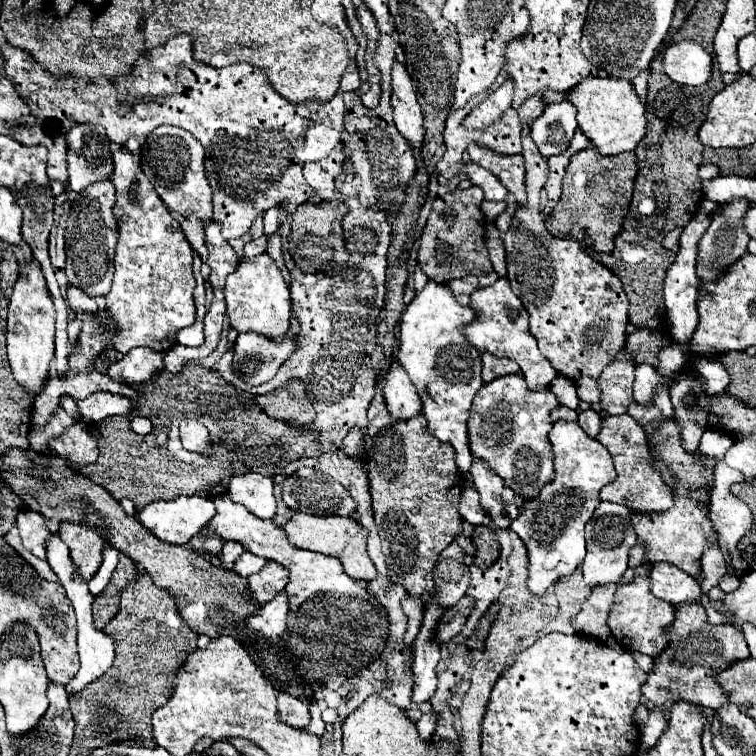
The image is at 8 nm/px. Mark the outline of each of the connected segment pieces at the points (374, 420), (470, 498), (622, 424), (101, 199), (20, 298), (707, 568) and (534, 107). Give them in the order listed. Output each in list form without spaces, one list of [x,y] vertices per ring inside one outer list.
[[[380,387],[376,389],[374,401],[372,401],[370,409],[368,409],[368,419],[370,419],[370,425],[368,425],[368,433],[370,433],[370,435],[374,435],[374,433],[378,433],[382,427],[386,427],[386,425],[388,425],[388,423],[386,423],[388,419],[390,419],[390,423],[394,421],[394,417],[388,415],[388,407],[386,407],[384,393],[382,393]]]
[[[464,487],[462,499],[460,499],[460,515],[464,521],[472,525],[482,525],[484,523],[484,511],[480,507],[480,497],[474,487]]]
[[[606,415],[598,441],[610,451],[616,471],[618,471],[616,481],[602,487],[600,491],[602,501],[620,503],[628,507],[630,511],[638,511],[638,513],[662,513],[662,511],[668,511],[670,505],[674,505],[672,491],[662,481],[660,473],[654,469],[642,425],[638,425],[630,415],[618,415],[618,417]]]
[[[102,179],[102,181],[88,185],[82,193],[76,193],[76,197],[70,205],[70,213],[68,213],[68,221],[66,221],[66,269],[64,271],[66,271],[68,281],[72,285],[84,289],[90,297],[106,295],[112,285],[114,251],[116,251],[116,241],[118,241],[118,221],[112,213],[114,201],[116,201],[114,183],[110,179]]]
[[[36,259],[20,265],[18,281],[8,305],[8,361],[14,379],[28,389],[38,393],[44,389],[50,377],[50,363],[54,359],[54,331],[56,331],[56,307],[48,291],[42,267]]]
[[[712,543],[702,557],[702,571],[706,573],[706,579],[702,583],[702,594],[707,594],[714,585],[718,585],[720,577],[726,575],[726,563],[722,557],[722,551],[718,547],[718,543]]]
[[[542,93],[530,97],[520,109],[522,125],[522,155],[526,159],[526,207],[518,205],[514,221],[504,235],[508,281],[512,291],[520,297],[530,313],[530,329],[542,353],[552,361],[554,369],[568,377],[582,375],[600,377],[604,367],[614,361],[626,343],[628,327],[628,299],[620,279],[602,263],[592,259],[578,241],[556,239],[548,233],[540,215],[540,189],[548,179],[548,165],[530,137],[530,125],[546,109]]]

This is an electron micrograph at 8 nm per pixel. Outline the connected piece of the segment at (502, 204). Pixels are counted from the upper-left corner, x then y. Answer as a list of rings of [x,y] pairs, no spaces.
[[[482,201],[482,213],[488,221],[494,221],[506,209],[506,201]]]

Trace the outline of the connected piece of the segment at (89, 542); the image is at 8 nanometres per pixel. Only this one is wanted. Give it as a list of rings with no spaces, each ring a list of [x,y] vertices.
[[[90,505],[90,511],[80,523],[62,523],[60,537],[70,549],[70,559],[78,575],[90,581],[102,565],[102,551],[108,545],[108,529],[96,509]]]

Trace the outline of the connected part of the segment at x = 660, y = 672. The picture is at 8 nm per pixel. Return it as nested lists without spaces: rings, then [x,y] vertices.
[[[682,603],[676,607],[676,619],[670,627],[670,645],[654,659],[654,671],[642,687],[642,695],[654,705],[664,705],[666,701],[688,701],[716,711],[728,701],[728,697],[714,683],[714,675],[746,657],[750,657],[750,651],[744,635],[736,627],[708,625],[704,607]]]

